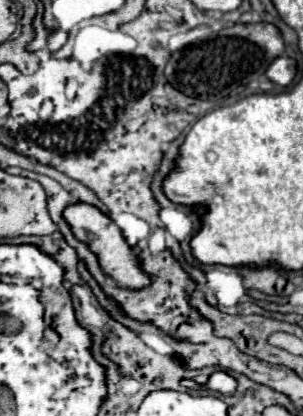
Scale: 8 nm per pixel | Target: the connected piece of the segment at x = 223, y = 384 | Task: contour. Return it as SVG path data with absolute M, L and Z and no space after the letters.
M218 370L218 372L212 372L204 382L198 382L198 378L186 378L182 380L182 386L190 390L212 390L224 396L232 396L238 388L238 380L232 374Z

